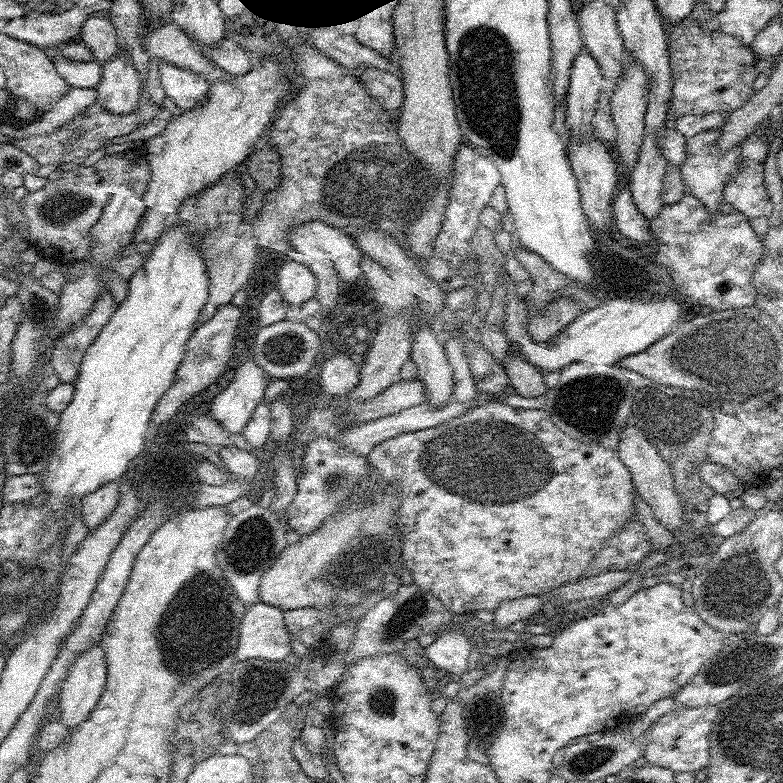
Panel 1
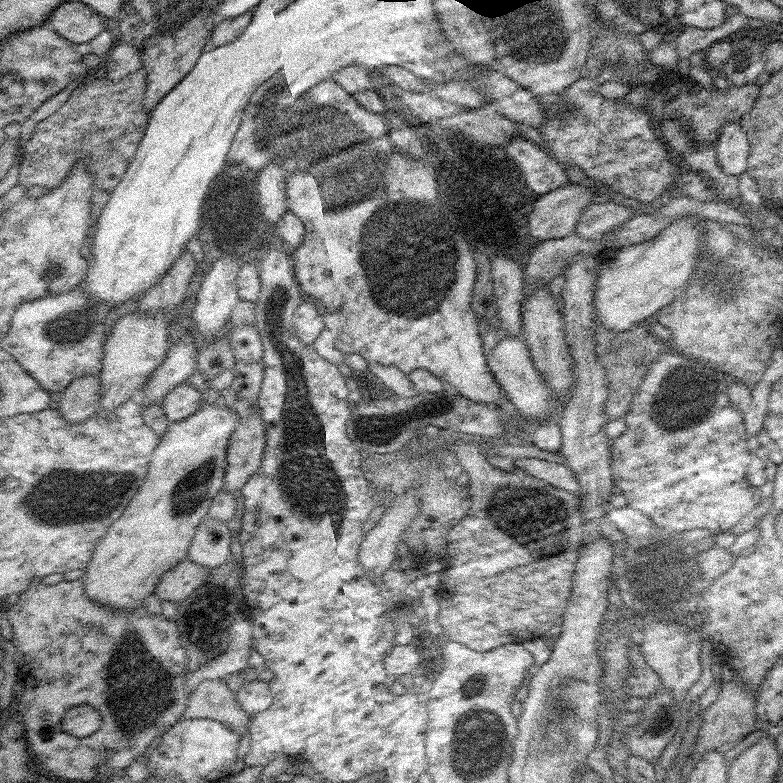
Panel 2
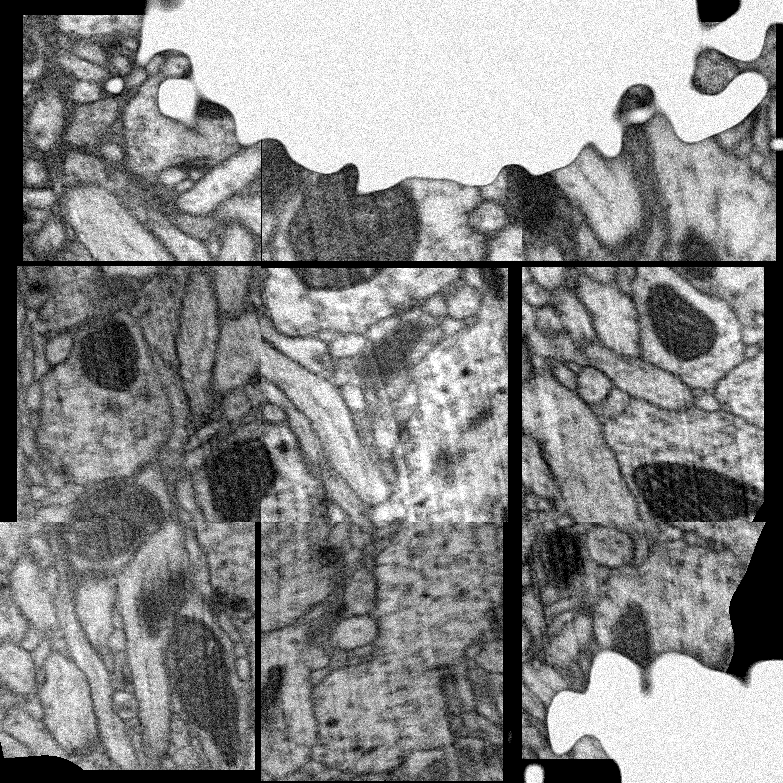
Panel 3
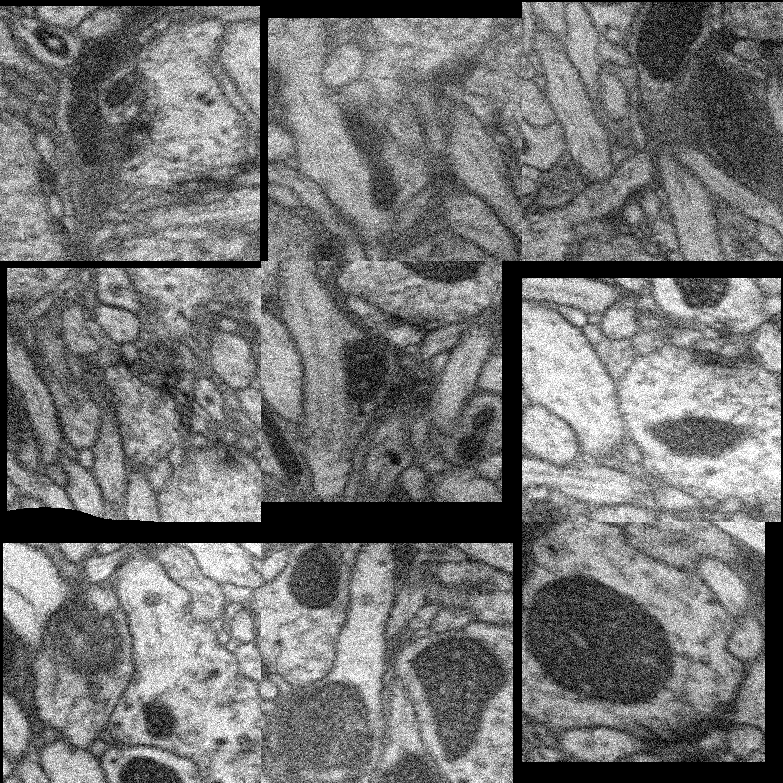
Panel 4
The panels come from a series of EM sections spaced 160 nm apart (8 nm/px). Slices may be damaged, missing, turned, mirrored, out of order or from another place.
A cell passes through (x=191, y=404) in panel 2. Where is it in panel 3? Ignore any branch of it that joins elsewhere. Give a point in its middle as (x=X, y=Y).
(x=593, y=385)

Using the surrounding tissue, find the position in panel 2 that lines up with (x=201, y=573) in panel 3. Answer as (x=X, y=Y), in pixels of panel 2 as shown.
(x=564, y=620)

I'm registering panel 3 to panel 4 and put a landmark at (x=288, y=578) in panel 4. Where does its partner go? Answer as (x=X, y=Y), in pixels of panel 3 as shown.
(x=88, y=355)

